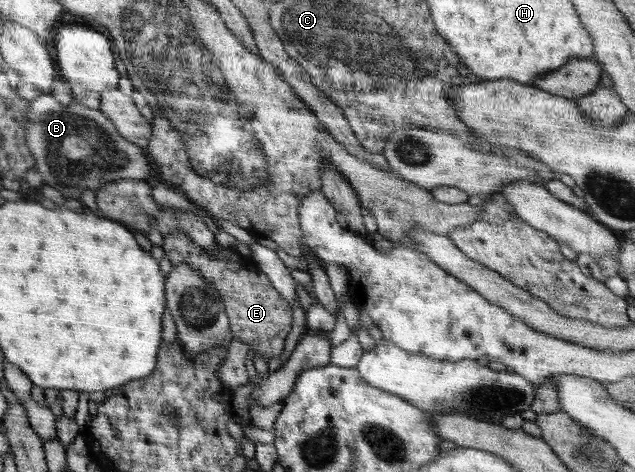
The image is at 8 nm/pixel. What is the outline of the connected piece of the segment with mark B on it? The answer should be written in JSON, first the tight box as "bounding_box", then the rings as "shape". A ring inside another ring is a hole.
{"bounding_box":[25,94,160,200],"shape":[[[42,94],[36,99],[28,100],[31,106],[25,114],[25,136],[27,147],[35,156],[36,169],[41,174],[44,184],[53,186],[64,194],[68,200],[80,200],[82,192],[92,190],[96,192],[101,186],[117,180],[138,179],[149,181],[153,185],[160,182],[154,178],[153,164],[148,160],[143,149],[136,144],[128,142],[114,126],[114,123],[98,108],[91,109],[78,102],[72,102],[67,106],[48,94]]]}

